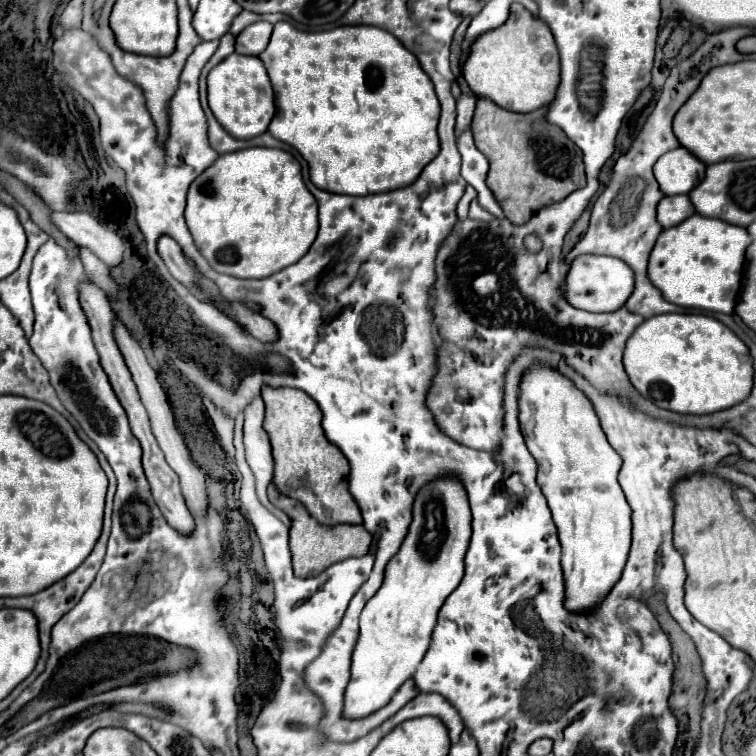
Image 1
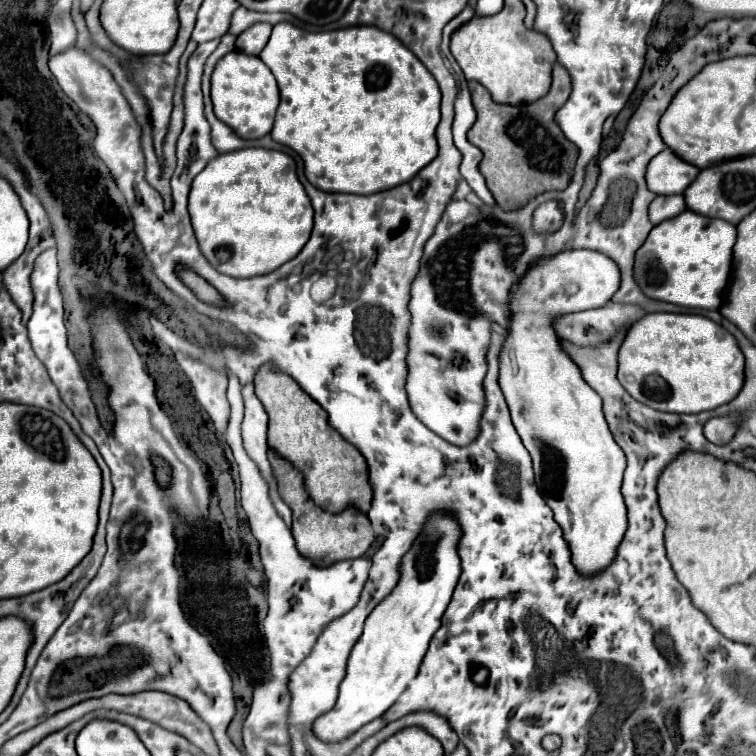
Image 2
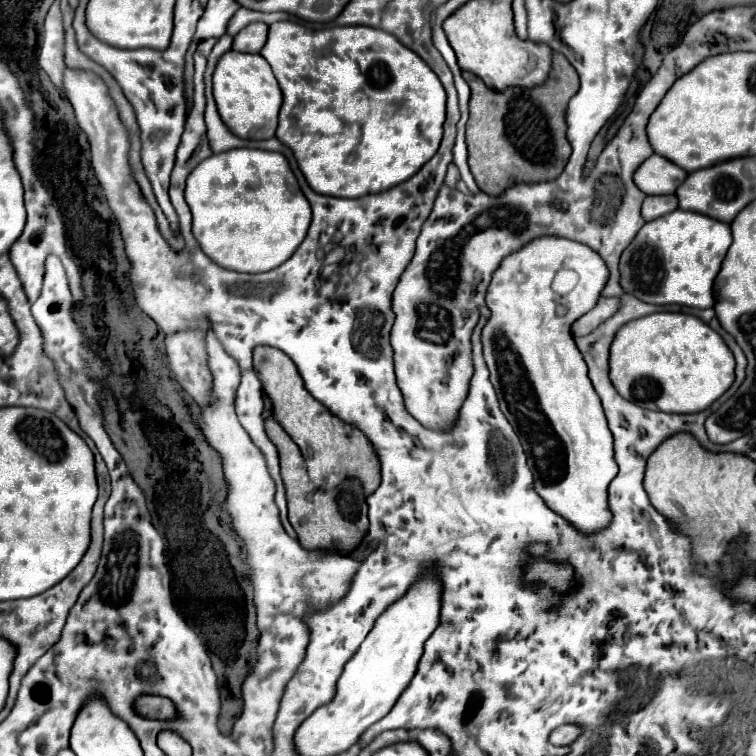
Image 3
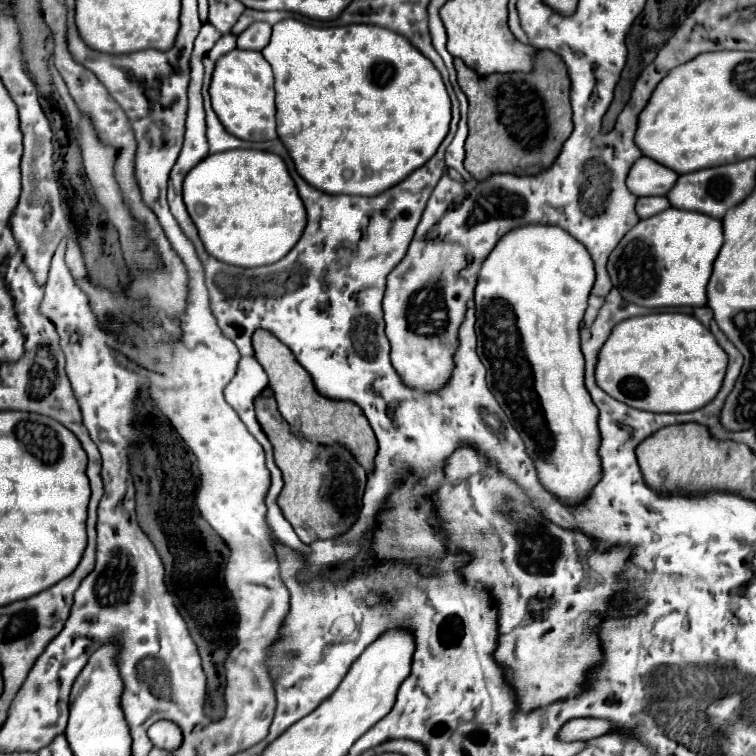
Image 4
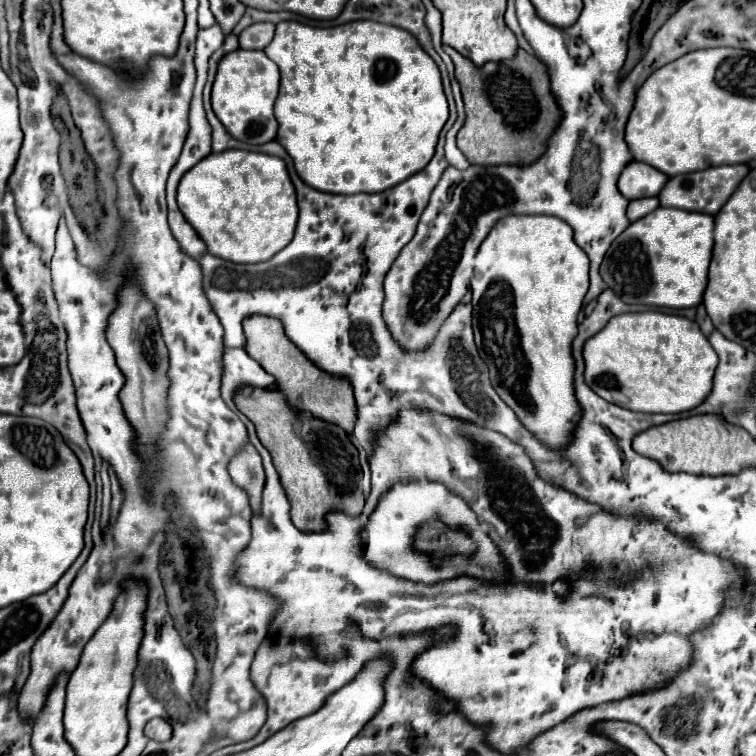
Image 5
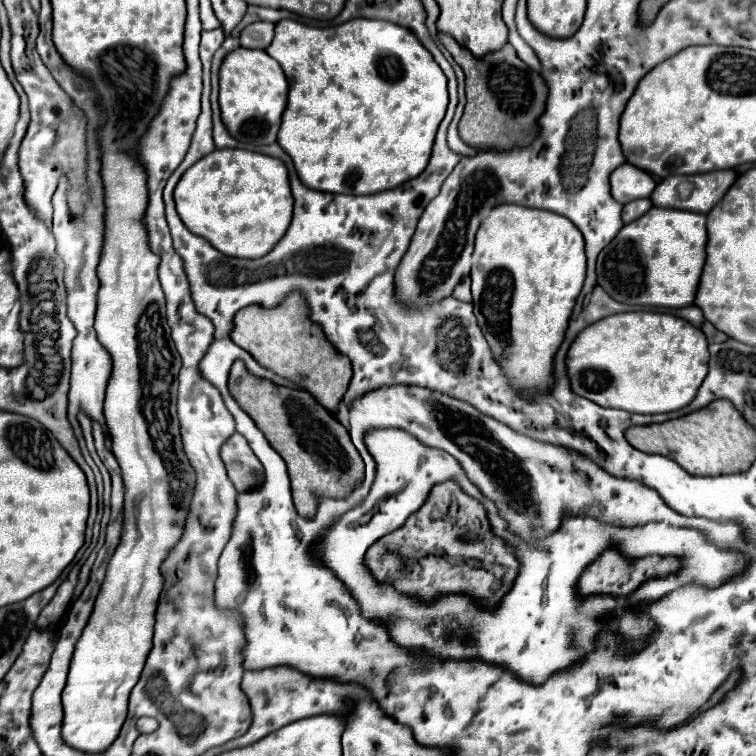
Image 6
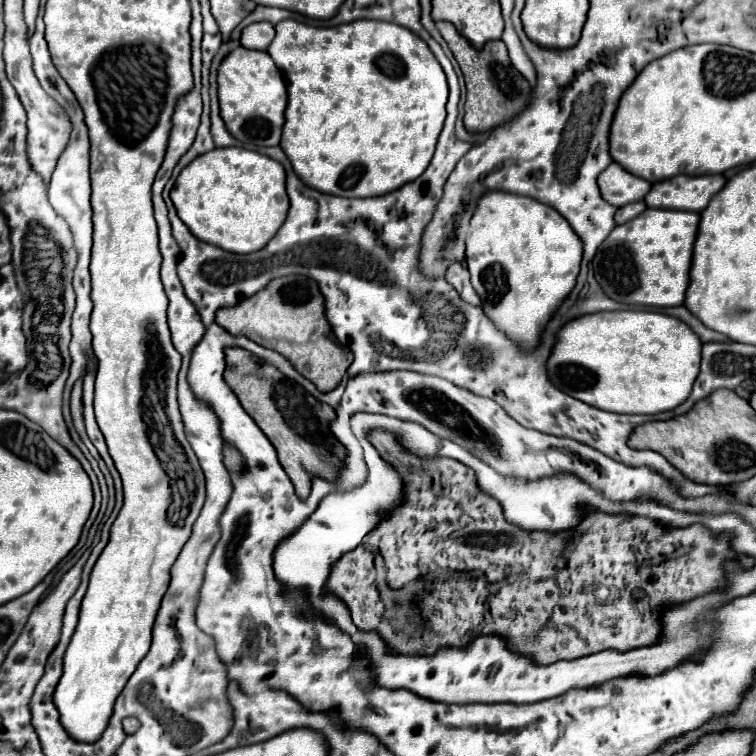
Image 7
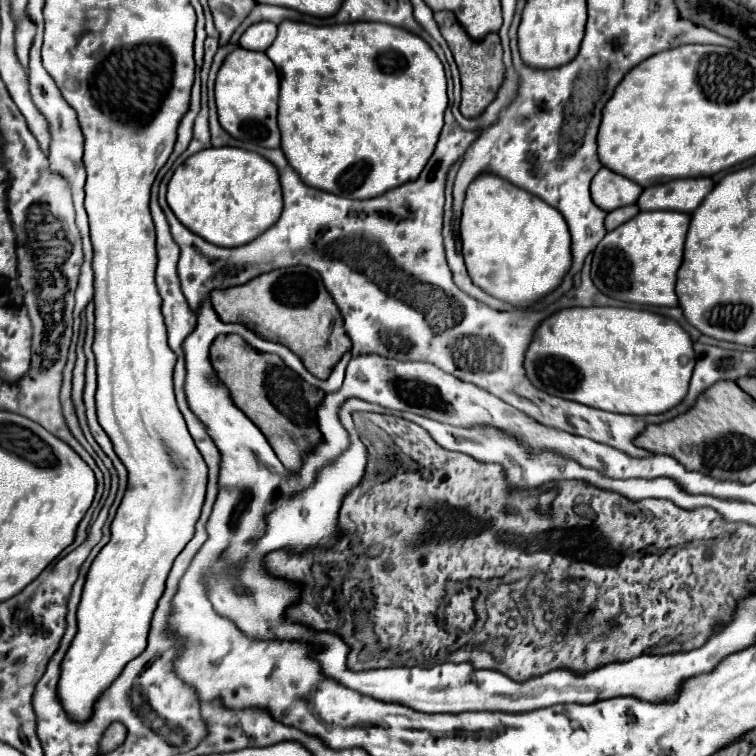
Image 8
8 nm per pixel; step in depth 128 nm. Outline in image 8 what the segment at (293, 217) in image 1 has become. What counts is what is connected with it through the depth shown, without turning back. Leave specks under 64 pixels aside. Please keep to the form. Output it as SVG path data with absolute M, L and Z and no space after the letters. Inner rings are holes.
M222 146L206 148L176 168L168 184L168 204L176 218L214 246L244 246L274 226L284 200L278 168L256 152Z

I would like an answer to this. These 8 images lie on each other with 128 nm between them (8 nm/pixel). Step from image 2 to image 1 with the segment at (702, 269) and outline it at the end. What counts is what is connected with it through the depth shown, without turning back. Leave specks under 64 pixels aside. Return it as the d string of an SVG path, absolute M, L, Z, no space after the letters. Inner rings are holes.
M694 214L682 224L662 230L650 256L648 276L662 296L672 304L734 314L746 264L744 252L748 250L748 244L750 236L746 228Z

